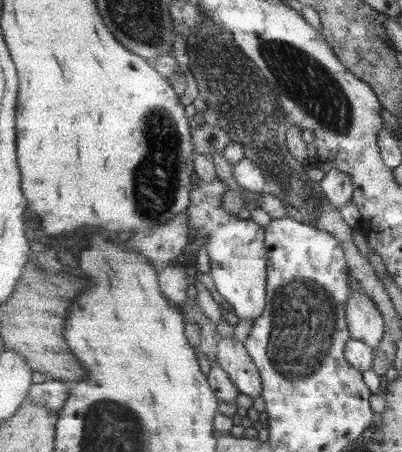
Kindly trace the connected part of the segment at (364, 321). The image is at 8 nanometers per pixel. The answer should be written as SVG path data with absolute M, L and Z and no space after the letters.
M350 291L346 318L353 339L367 342L373 349L380 344L386 321L378 305L365 292Z

